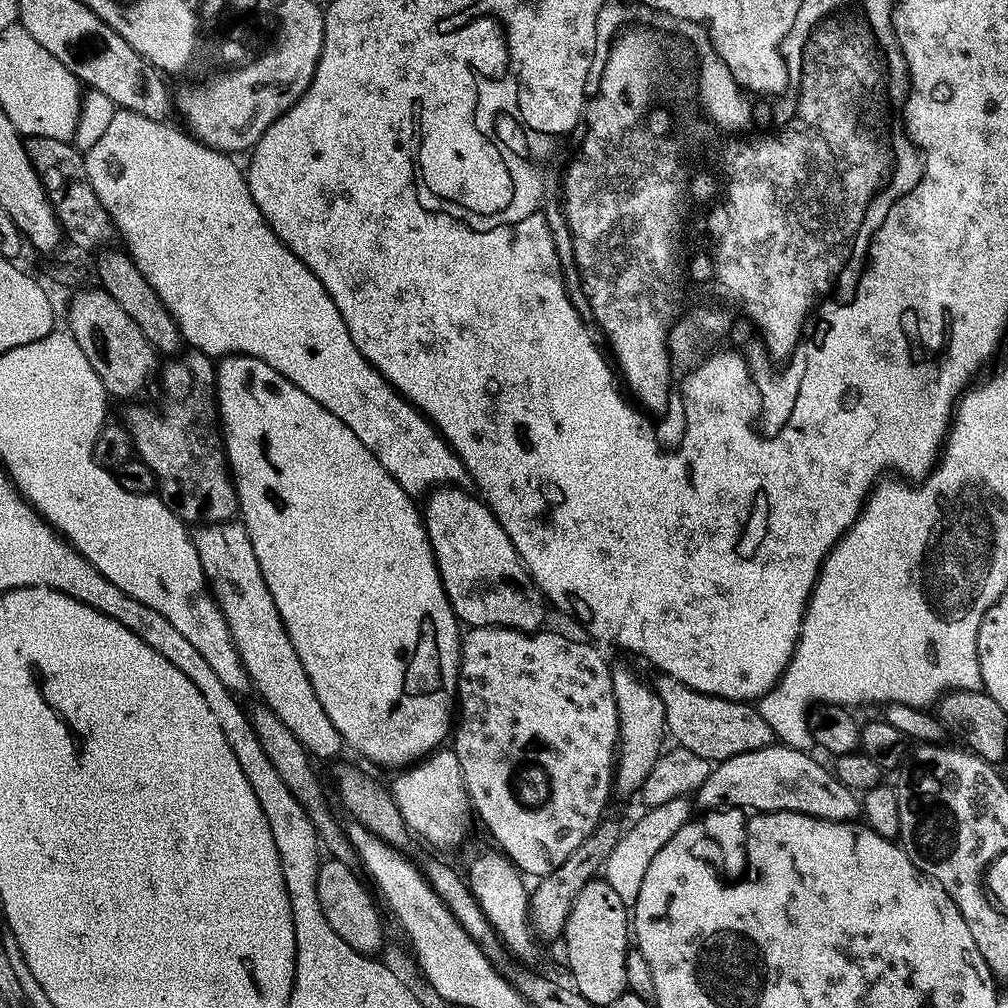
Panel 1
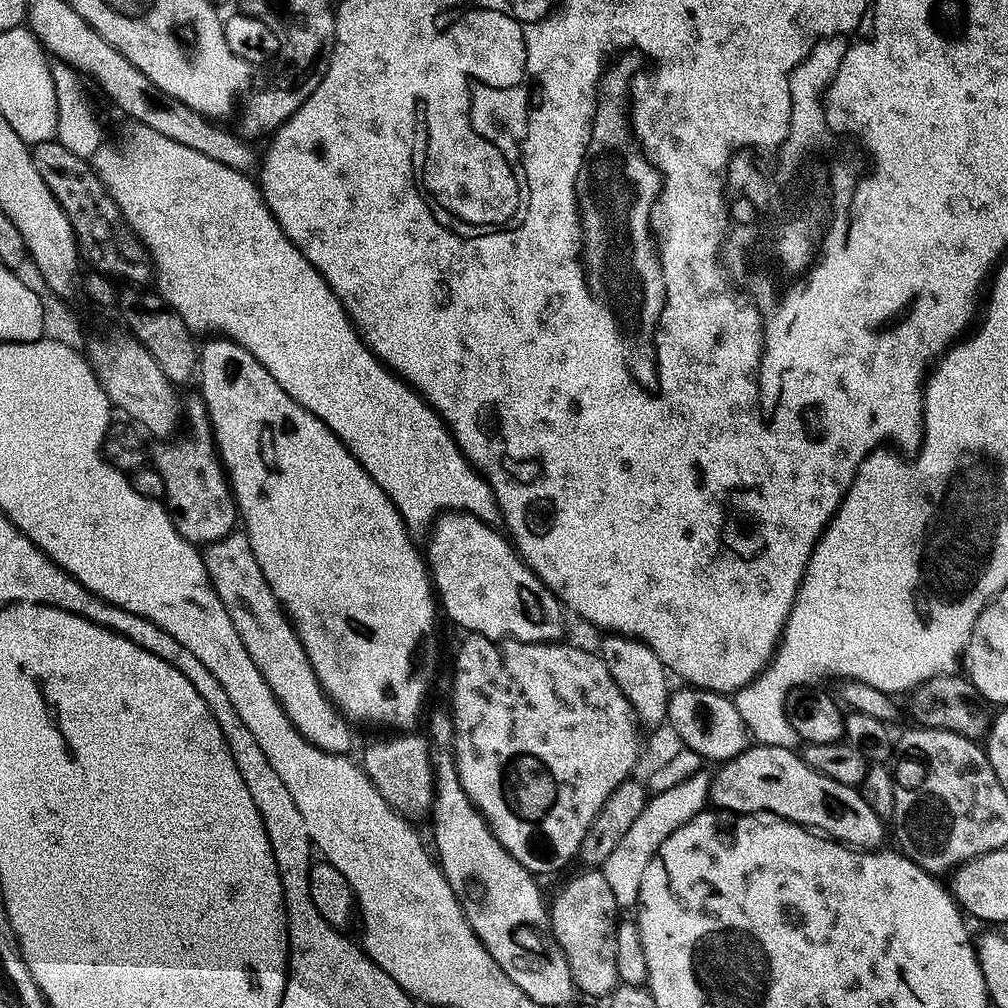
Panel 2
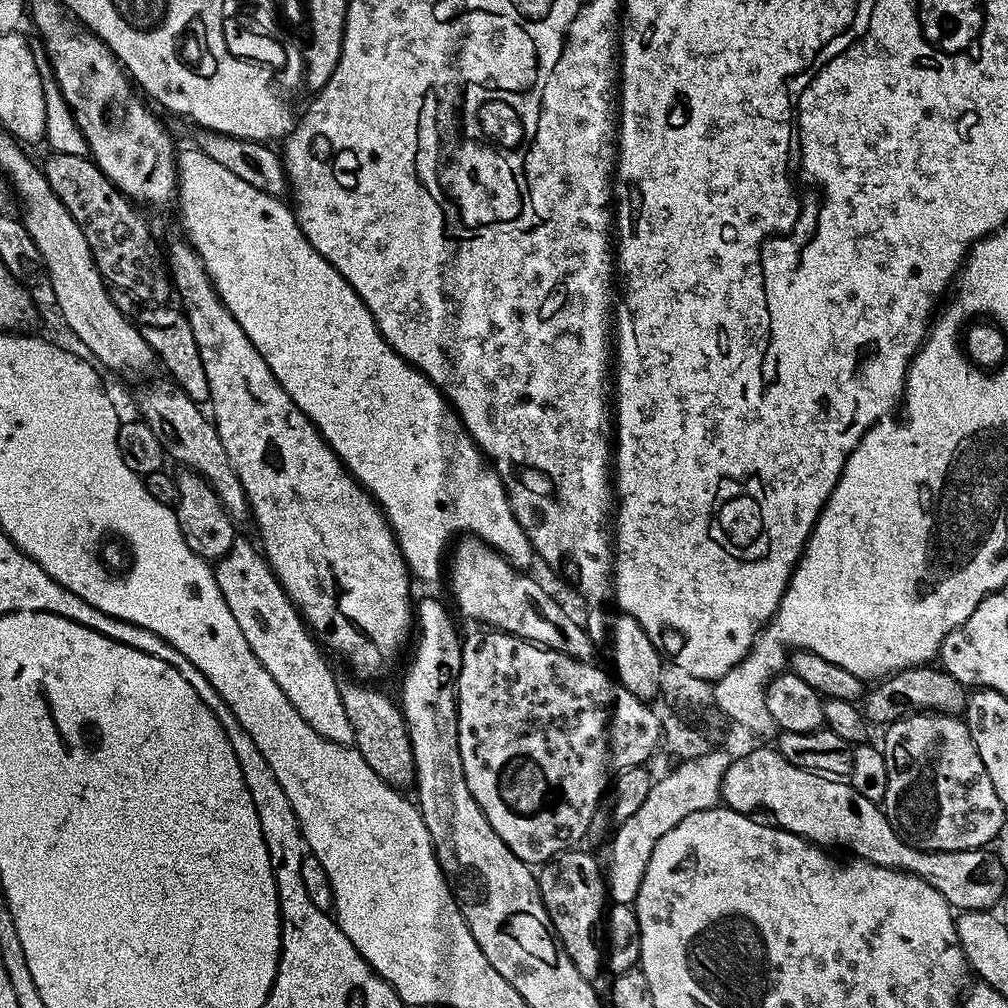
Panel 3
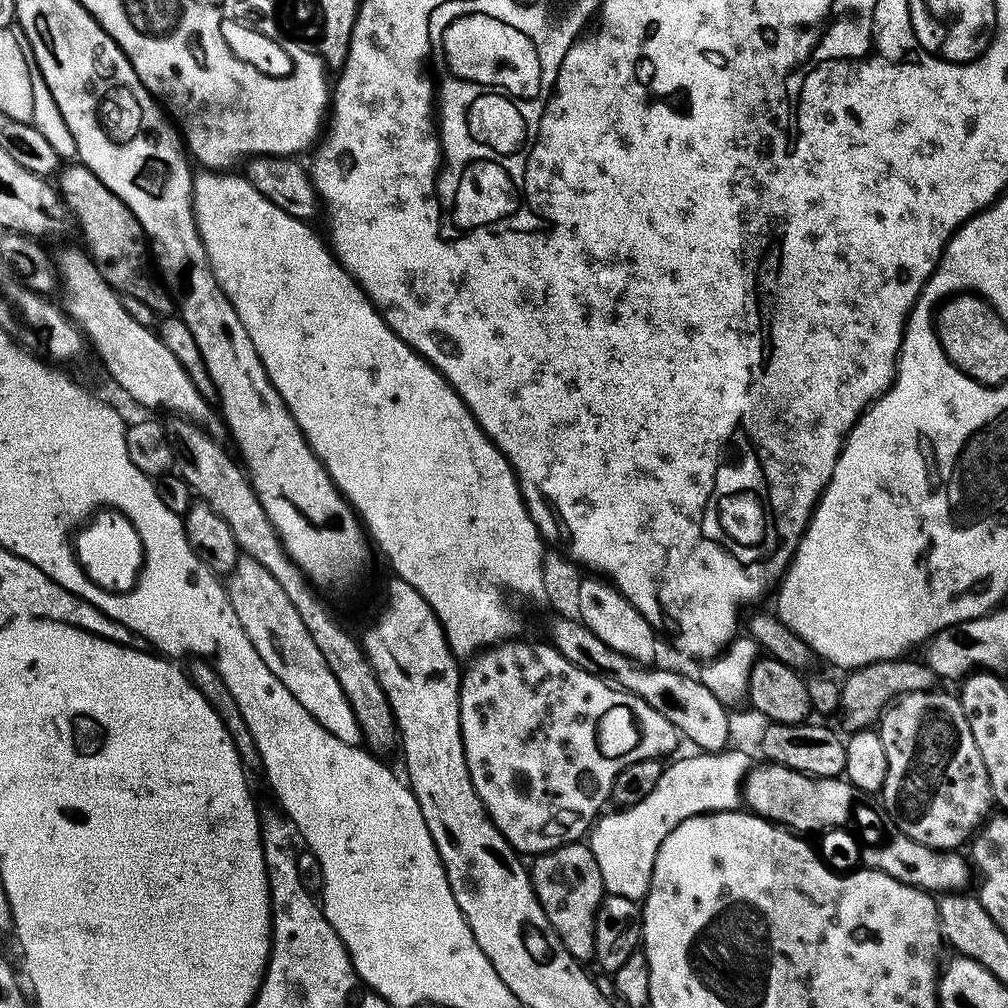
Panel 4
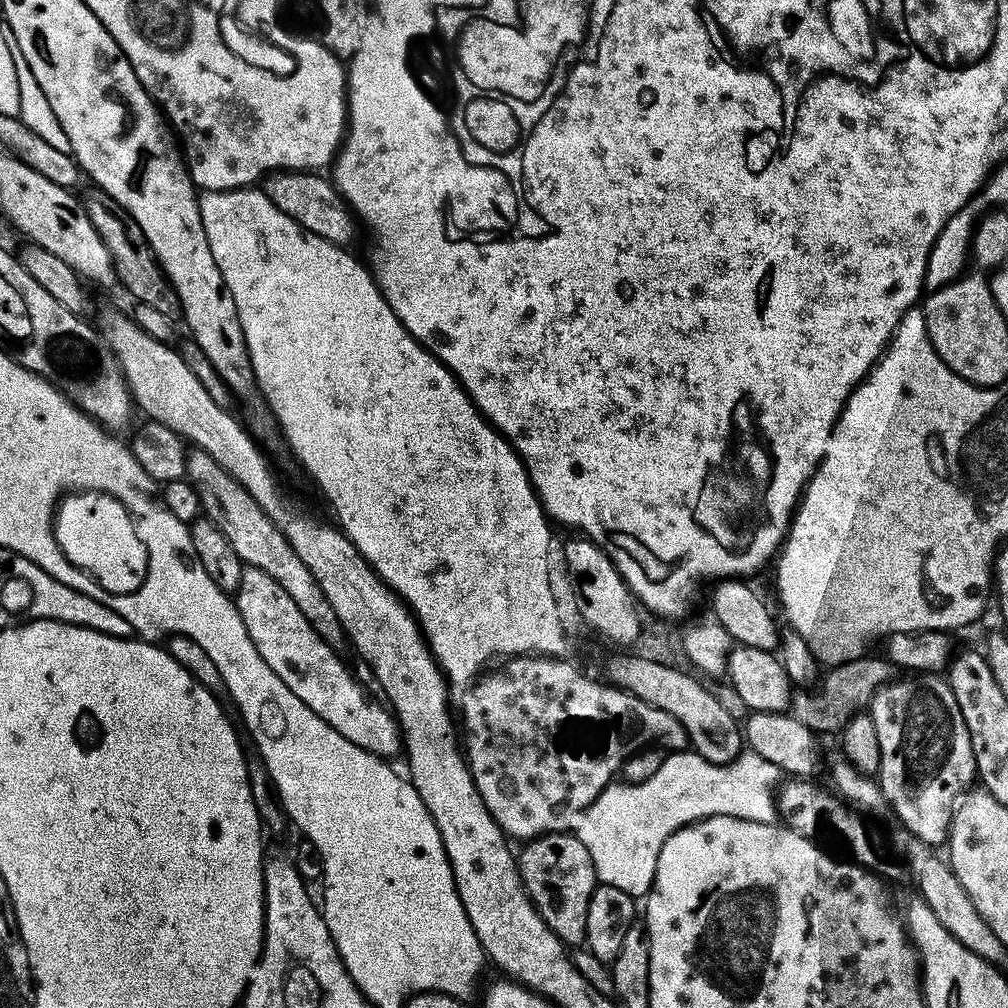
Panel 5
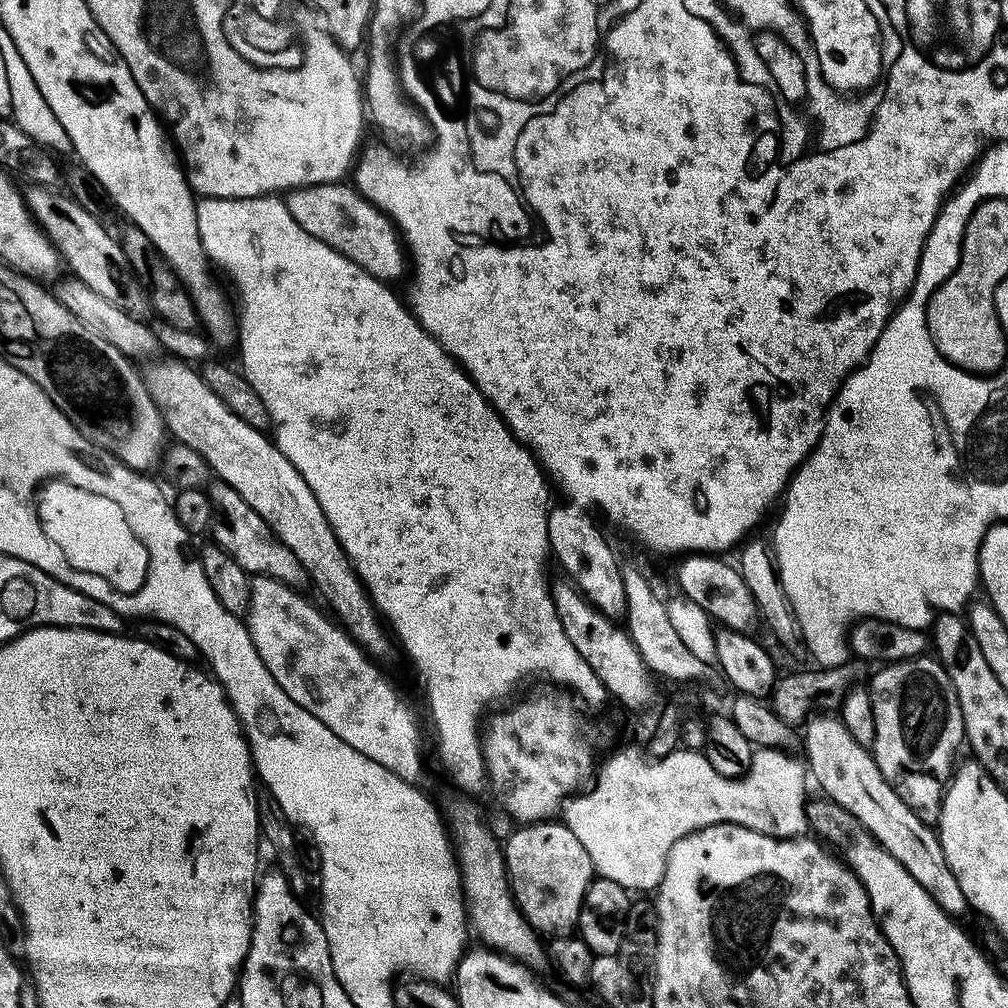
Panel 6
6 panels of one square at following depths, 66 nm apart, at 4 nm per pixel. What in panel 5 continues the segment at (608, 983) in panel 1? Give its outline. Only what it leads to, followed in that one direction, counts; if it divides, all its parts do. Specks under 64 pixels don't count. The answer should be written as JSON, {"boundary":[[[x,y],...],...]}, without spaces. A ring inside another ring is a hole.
{"boundary":[[[549,832],[546,836],[527,841],[521,848],[524,849],[518,852],[520,881],[533,906],[562,943],[566,946],[583,945],[587,938],[587,907],[598,885],[594,862],[590,862],[586,846],[575,834]]]}

